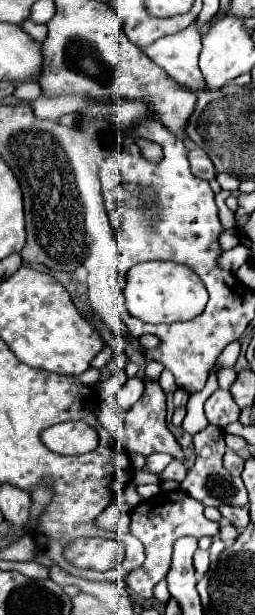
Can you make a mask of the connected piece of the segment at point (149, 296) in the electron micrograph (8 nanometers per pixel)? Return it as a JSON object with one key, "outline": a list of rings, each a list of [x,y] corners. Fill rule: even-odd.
{"outline":[[[148,261],[134,265],[128,271],[126,281],[126,307],[128,311],[144,323],[176,323],[196,317],[204,311],[208,293],[200,279],[184,265],[172,261]]]}

